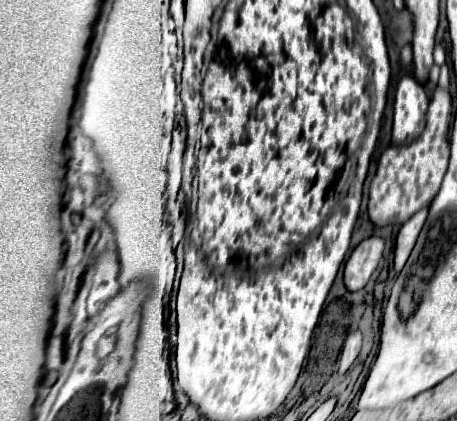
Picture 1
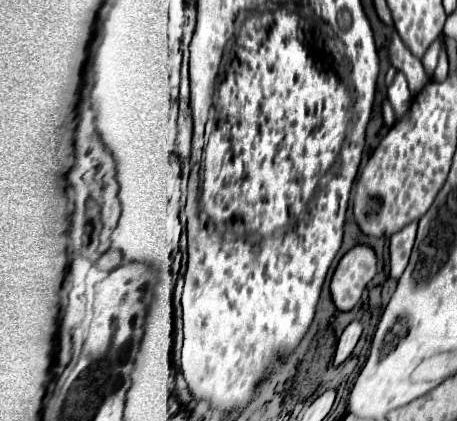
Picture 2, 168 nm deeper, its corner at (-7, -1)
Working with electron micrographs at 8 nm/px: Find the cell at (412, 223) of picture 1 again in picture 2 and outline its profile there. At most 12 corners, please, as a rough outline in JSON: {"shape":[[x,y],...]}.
{"shape":[[418,222],[390,238],[390,278],[400,278],[408,264]]}

